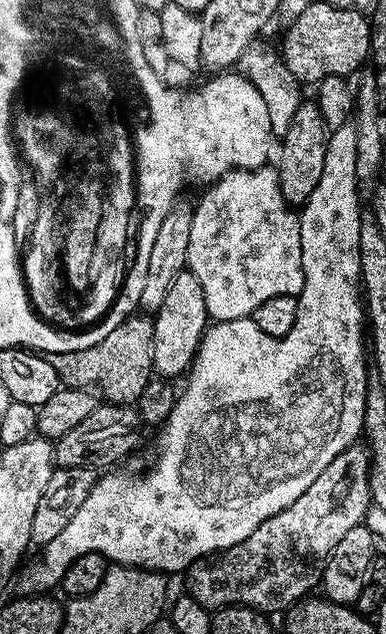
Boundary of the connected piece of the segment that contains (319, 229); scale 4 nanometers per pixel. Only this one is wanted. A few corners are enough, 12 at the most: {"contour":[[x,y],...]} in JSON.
{"contour":[[356,129],[298,215],[292,333],[211,322],[150,471],[17,572],[185,572],[363,434]]}

